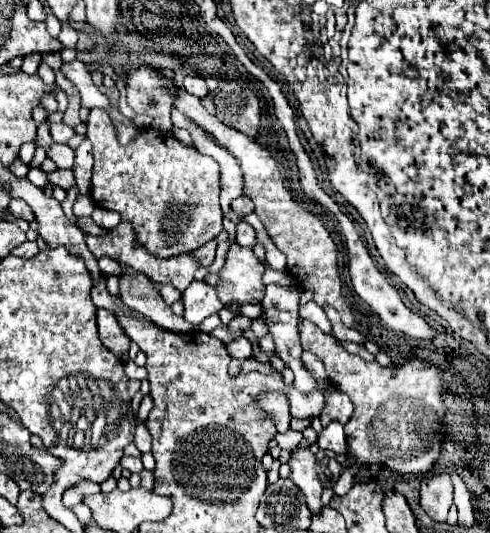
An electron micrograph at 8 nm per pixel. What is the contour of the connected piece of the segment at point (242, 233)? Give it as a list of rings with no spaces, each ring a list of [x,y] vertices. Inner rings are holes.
[[[241,220],[237,224],[237,238],[235,238],[235,242],[239,246],[245,246],[245,248],[253,248],[253,244],[255,244],[255,230],[245,220]]]

